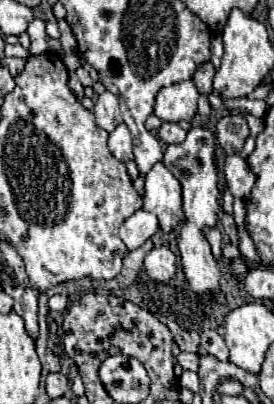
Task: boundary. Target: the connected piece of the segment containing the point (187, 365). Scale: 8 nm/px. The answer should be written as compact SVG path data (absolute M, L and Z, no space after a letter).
M180 352L180 356L178 356L178 364L180 364L184 370L198 372L200 356L198 356L198 354L190 354L190 352Z

